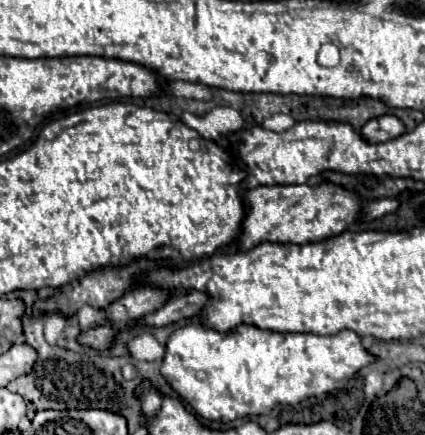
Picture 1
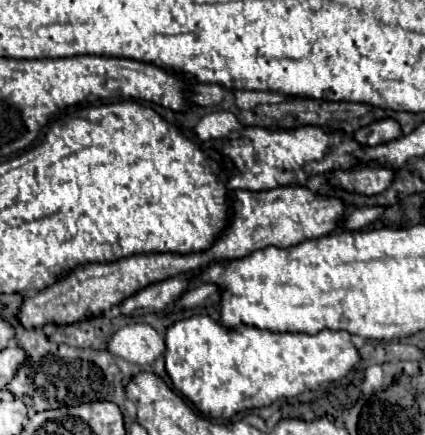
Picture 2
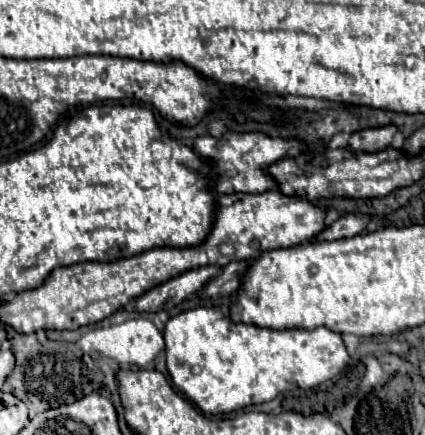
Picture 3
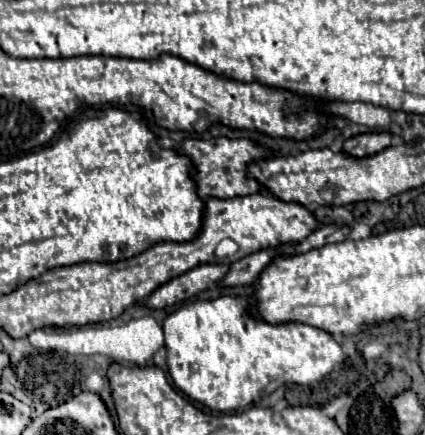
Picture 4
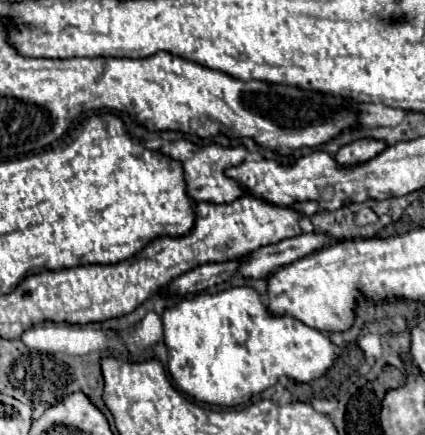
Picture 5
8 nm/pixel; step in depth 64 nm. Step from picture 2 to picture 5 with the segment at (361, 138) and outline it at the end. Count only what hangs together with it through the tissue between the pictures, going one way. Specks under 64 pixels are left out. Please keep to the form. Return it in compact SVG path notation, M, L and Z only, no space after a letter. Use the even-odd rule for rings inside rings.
M362 138L362 140L354 140L346 146L342 146L336 154L336 162L340 166L352 166L352 164L364 164L368 162L372 156L380 154L386 148L384 140L374 140L374 138Z

